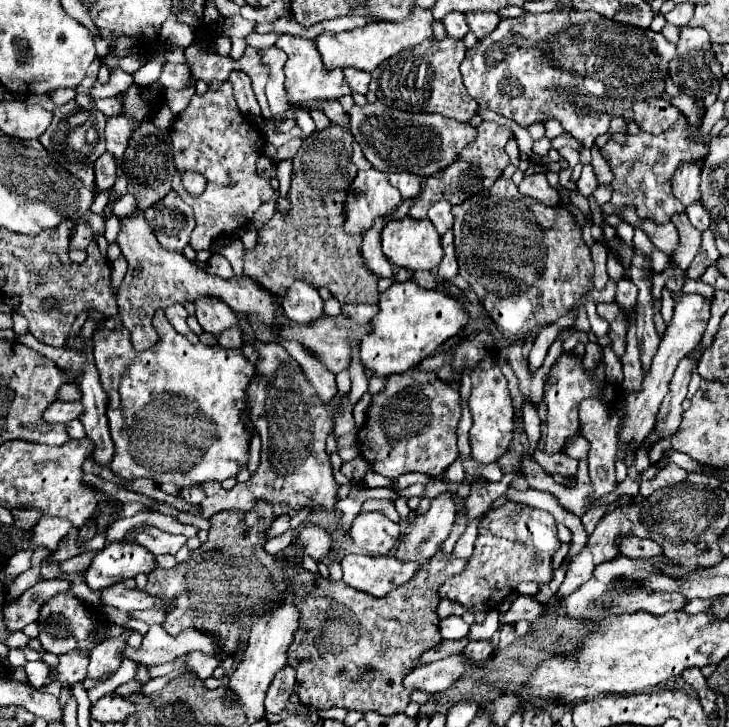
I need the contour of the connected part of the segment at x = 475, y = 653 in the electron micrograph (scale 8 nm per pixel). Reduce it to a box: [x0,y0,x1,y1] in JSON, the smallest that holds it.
[465,639,493,661]

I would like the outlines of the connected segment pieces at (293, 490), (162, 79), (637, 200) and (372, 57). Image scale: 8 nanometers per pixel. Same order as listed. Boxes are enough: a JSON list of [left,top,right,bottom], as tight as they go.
[[201,343,337,517],[159,63,189,89],[601,121,709,225],[315,7,433,71]]

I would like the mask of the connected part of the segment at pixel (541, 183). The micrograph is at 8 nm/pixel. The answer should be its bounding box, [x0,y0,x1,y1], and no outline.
[519,177,559,205]

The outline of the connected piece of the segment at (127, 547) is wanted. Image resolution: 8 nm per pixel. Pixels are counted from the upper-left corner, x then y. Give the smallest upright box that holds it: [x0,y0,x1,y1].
[85,543,155,591]

